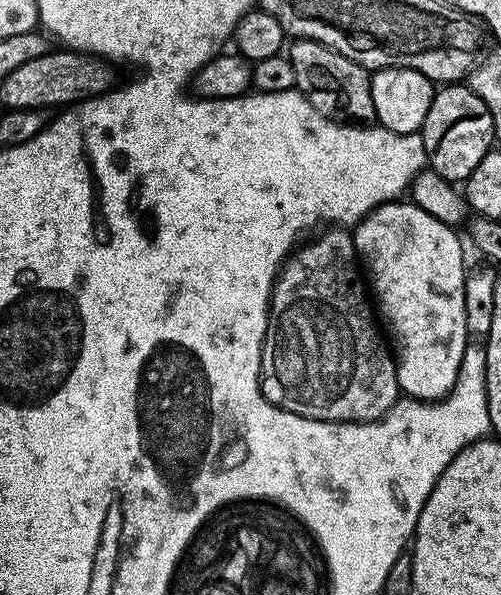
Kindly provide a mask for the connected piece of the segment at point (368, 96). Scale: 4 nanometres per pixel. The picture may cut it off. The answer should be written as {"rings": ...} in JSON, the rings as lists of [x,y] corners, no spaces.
{"rings":[[[313,38],[295,39],[287,47],[286,56],[294,64],[296,89],[308,97],[322,116],[341,124],[368,124],[375,119],[372,74],[365,67]]]}

